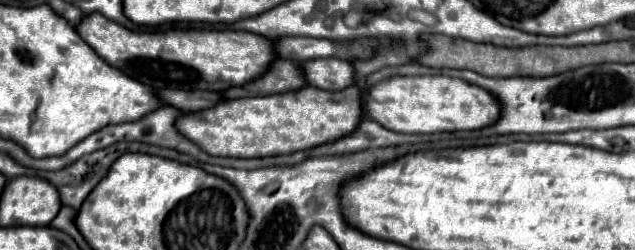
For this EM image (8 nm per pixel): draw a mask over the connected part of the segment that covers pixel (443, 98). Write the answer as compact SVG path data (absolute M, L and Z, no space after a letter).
M393 76L369 90L363 106L371 118L393 132L437 134L479 130L499 120L501 102L485 88L449 76Z

